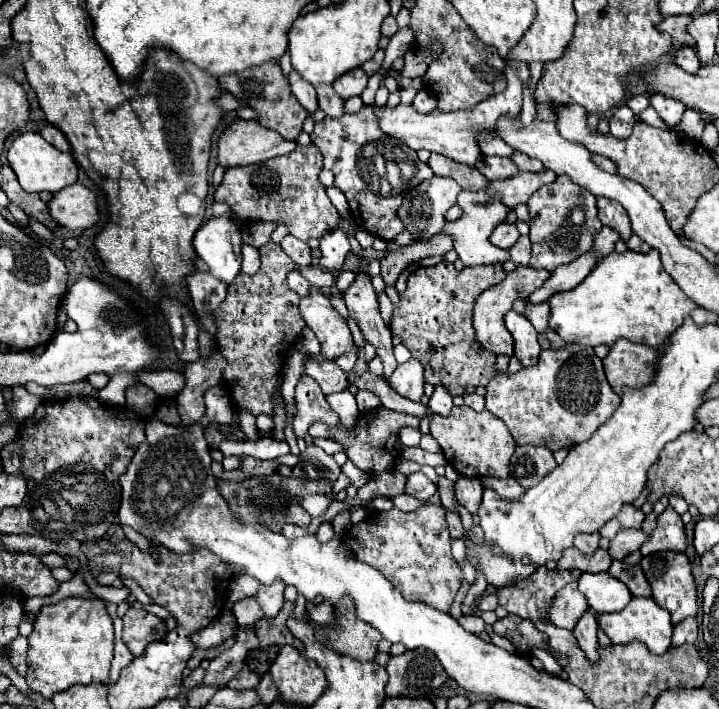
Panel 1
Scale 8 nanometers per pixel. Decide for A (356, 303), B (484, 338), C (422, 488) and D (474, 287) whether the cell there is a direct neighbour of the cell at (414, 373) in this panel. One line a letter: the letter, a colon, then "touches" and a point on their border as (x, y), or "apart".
A: touches (393, 371)
B: apart
C: apart
D: touches (423, 366)

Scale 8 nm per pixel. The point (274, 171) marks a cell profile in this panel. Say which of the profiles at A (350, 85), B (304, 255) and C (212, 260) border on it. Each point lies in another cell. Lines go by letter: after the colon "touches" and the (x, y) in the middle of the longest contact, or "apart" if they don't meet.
A: apart
B: touches (297, 237)
C: touches (234, 221)

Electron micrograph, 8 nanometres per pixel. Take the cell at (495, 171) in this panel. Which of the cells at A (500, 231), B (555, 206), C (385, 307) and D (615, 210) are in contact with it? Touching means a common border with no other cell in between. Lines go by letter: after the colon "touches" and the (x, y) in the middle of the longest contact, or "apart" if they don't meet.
A: apart
B: apart
C: apart
D: apart

